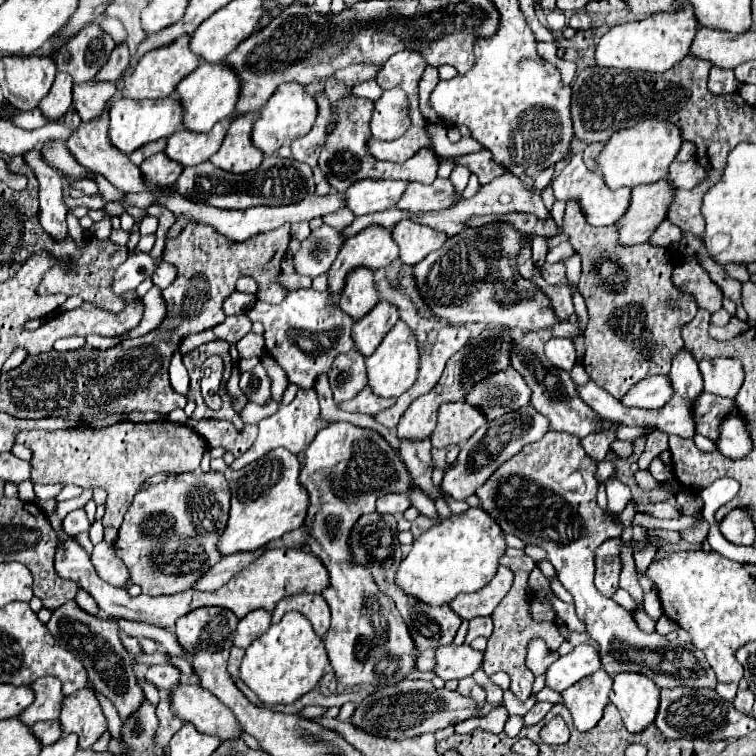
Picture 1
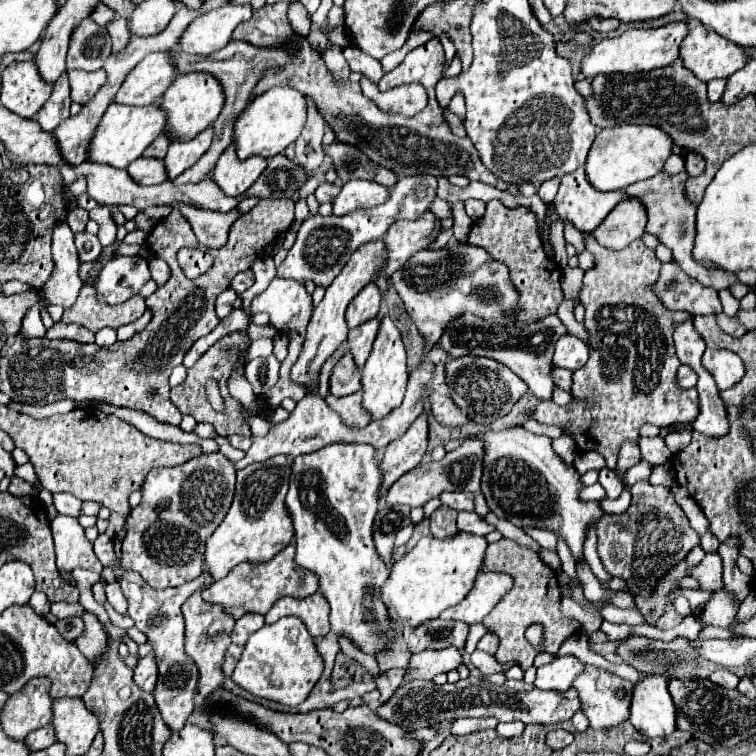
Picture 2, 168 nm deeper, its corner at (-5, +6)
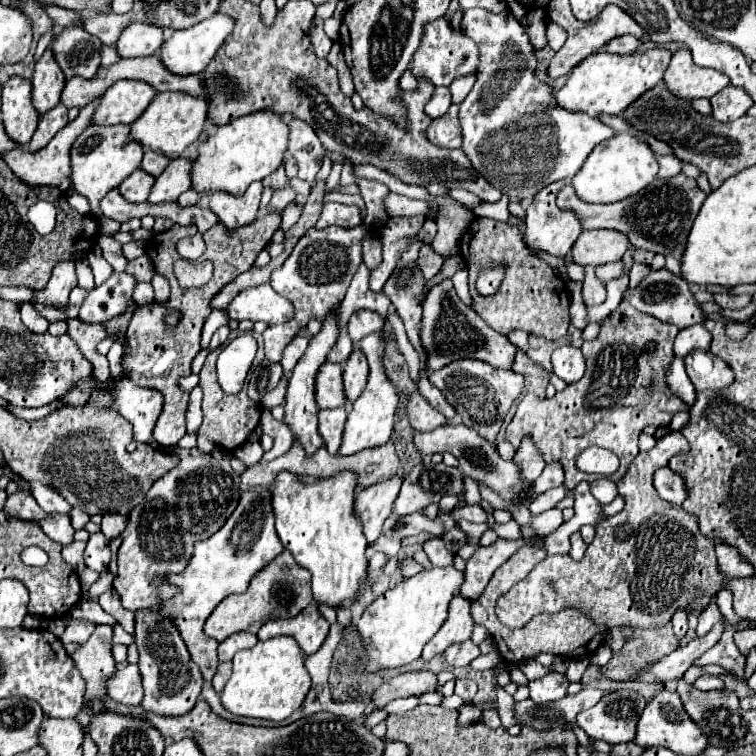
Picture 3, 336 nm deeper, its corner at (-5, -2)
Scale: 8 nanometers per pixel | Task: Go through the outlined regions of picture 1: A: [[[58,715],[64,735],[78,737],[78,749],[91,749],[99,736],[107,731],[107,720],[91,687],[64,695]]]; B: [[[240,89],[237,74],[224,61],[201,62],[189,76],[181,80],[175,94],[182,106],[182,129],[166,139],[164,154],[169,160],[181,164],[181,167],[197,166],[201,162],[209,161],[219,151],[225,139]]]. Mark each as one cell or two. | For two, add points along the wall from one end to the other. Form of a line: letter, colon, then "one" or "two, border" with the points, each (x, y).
A: one
B: two, border (228, 120), (225, 118), (217, 121), (207, 131), (203, 132), (182, 129)

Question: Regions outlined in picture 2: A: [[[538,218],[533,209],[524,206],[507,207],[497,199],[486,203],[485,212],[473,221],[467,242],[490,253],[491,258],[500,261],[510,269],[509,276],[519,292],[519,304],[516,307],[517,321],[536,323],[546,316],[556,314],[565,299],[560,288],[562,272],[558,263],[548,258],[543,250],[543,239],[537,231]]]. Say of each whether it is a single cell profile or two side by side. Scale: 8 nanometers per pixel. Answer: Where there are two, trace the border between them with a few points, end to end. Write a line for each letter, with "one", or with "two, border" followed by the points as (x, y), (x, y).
A: one

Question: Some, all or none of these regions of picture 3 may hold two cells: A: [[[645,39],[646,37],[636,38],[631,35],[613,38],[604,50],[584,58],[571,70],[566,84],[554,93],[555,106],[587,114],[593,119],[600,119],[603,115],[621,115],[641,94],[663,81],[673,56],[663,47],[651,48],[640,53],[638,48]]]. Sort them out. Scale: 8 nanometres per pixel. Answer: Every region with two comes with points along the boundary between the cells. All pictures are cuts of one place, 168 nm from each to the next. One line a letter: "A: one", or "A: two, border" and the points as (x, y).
A: two, border (604, 50), (619, 55), (637, 51)

